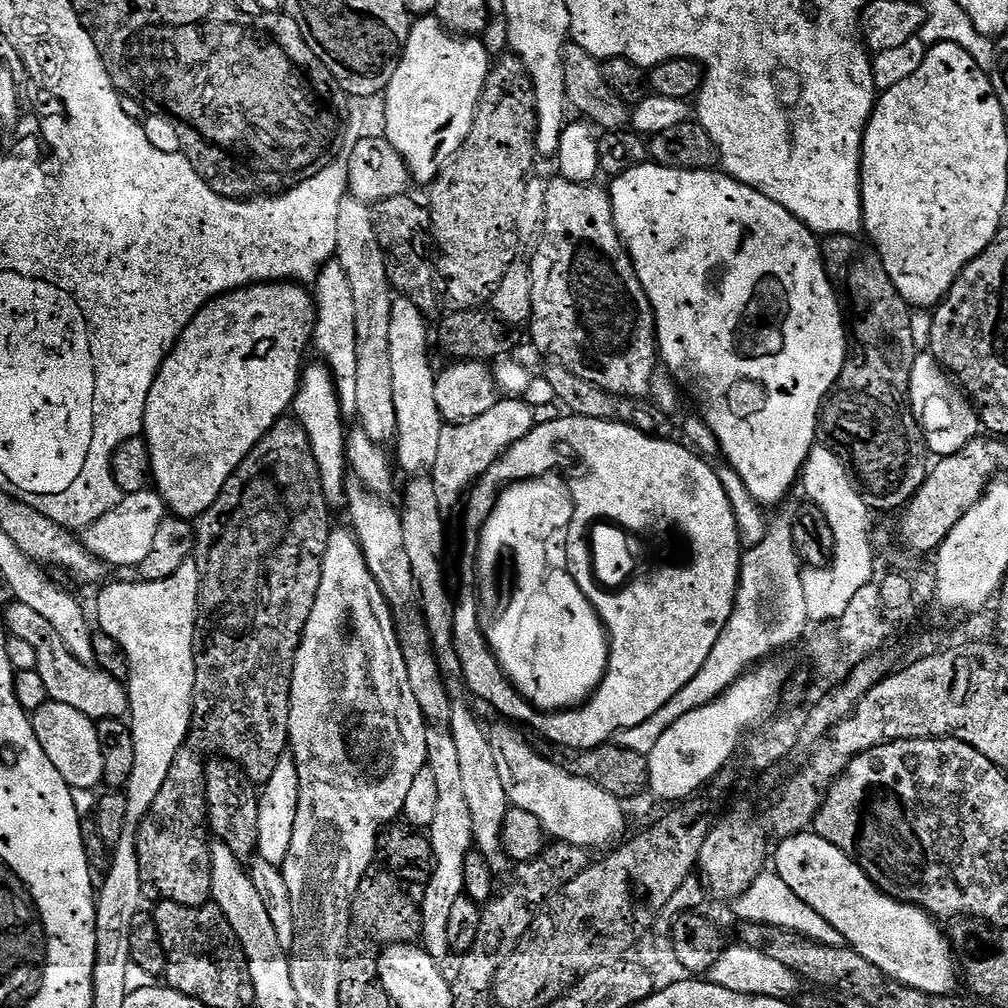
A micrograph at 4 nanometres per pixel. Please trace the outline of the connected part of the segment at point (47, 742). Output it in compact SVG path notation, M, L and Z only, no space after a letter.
M49 700L47 704L38 706L31 717L34 734L38 734L38 742L42 742L46 758L54 762L54 770L62 774L69 788L92 788L103 781L102 746L98 742L95 723L89 716L74 710L74 706L62 706L62 702Z

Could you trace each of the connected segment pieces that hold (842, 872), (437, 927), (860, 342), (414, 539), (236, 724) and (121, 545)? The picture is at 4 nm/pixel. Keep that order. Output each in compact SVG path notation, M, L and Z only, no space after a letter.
M815 831L799 832L796 836L785 836L779 841L780 844L774 848L774 871L777 876L806 902L838 934L842 934L845 945L851 946L866 962L874 962L878 970L882 970L890 978L910 986L914 990L922 990L926 994L935 996L947 996L955 993L956 980L958 984L958 964L954 959L954 953L946 939L942 928L939 928L937 921L929 916L922 908L914 904L902 904L899 900L885 896L874 886L874 882L868 880L868 876L858 867L853 860L847 856L838 846L826 842Z
M440 726L429 727L426 734L426 768L433 772L435 785L438 786L438 802L435 806L434 820L430 827L430 839L436 864L432 867L432 877L423 885L424 897L418 900L420 928L424 931L422 946L437 962L449 955L446 942L446 930L450 927L450 913L454 910L454 901L465 895L464 871L466 854L473 851L474 822L470 818L470 805L466 803L466 790L462 787L462 773L458 750L454 747L451 731Z
M859 235L830 236L821 243L820 253L832 289L842 301L846 331L850 337L850 355L844 361L844 369L836 379L835 388L824 402L818 425L818 440L823 447L838 454L868 509L873 513L892 512L895 508L900 510L922 487L930 471L930 453L924 445L920 424L912 413L912 403L908 401L910 370L918 355L912 330L913 313L902 294L898 294L894 282L890 282L890 274L886 274L882 258L867 239Z
M420 474L409 479L404 488L404 508L400 512L402 539L406 541L406 555L410 558L410 570L414 570L414 582L418 593L418 604L428 623L432 648L436 652L436 661L440 670L449 681L459 681L463 677L462 662L456 653L454 634L453 597L448 597L448 588L444 585L444 520L446 514L438 506L440 488L435 479Z
M285 418L280 420L270 429L270 431L259 440L254 446L254 450L250 450L250 454L240 463L238 470L226 482L226 486L222 490L222 494L218 494L216 501L210 506L210 510L206 510L201 516L198 517L198 523L195 525L196 530L196 550L194 553L194 563L197 568L201 569L200 573L200 603L196 613L196 681L194 682L194 690L192 691L192 727L188 734L186 741L187 746L181 748L180 752L174 758L174 766L170 766L170 774L166 774L166 782L162 782L162 790L158 790L158 798L154 798L154 806L150 806L150 810L146 814L146 818L140 823L139 828L136 830L136 849L138 850L138 870L142 882L149 889L152 888L157 892L157 897L173 900L182 906L190 906L191 908L198 908L201 904L206 904L211 901L212 887L210 886L210 858L212 857L212 850L210 847L210 832L206 827L208 823L208 803L204 797L204 770L206 767L206 756L203 752L212 752L208 754L215 754L217 757L225 760L234 760L239 762L244 771L247 772L253 784L263 786L268 783L270 774L274 774L274 770L278 770L278 762L289 751L288 747L288 727L290 726L290 690L292 689L292 671L294 670L294 662L296 661L296 651L300 645L302 634L306 630L306 622L310 618L310 610L314 610L314 598L318 598L318 586L322 578L322 562L326 554L326 546L330 542L330 534L334 530L334 523L332 524L333 513L328 507L324 491L322 490L322 482L318 474L318 462L314 462L314 454L310 446L310 438L306 434L306 430L300 425L299 420L295 418Z
M149 490L130 494L121 499L110 514L102 514L98 522L94 522L90 527L83 529L82 539L86 550L94 554L99 560L103 560L105 565L116 568L139 569L140 564L150 554L150 546L154 546L154 537L158 534L158 526L166 519L166 509L164 500L159 492Z

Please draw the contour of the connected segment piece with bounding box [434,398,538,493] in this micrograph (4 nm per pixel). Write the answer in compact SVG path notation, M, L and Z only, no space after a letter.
M502 398L478 418L465 420L463 424L445 424L442 442L438 442L438 462L434 469L439 483L444 485L456 480L452 484L453 490L463 493L464 484L471 485L483 476L488 467L499 460L511 444L530 434L530 430L537 423L536 416L537 413L523 398Z

